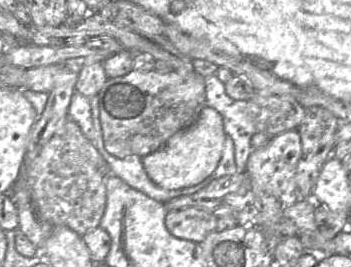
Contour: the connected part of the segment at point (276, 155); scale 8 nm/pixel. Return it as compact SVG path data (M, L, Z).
M297 129L273 136L265 146L252 149L246 165L251 184L275 196L284 207L300 202L295 176L301 152L301 138Z

